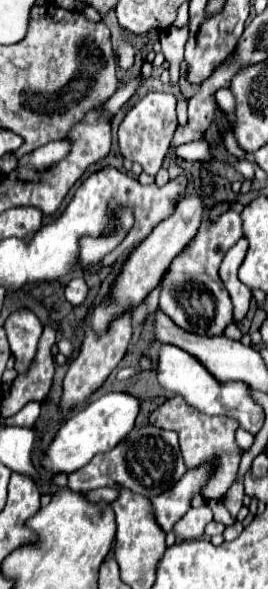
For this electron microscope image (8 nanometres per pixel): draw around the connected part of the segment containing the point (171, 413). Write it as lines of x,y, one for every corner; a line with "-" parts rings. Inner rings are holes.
175,395
175,397
167,399
161,407
157,407
149,415
149,423
151,425
159,425
159,429
177,431
179,445
181,445
181,455
183,455
183,461
185,461
187,469
199,467
203,463
213,463
213,473
211,473
209,481
203,485
201,495
207,501
211,501
211,499
219,499
221,501
225,497
225,493
229,491
229,487
233,485
233,481
237,479
239,461
241,461
241,455
243,455
243,451
235,443
235,431
239,429
237,421
233,421
231,417
205,415
199,409
191,407
185,401
185,397
177,397

